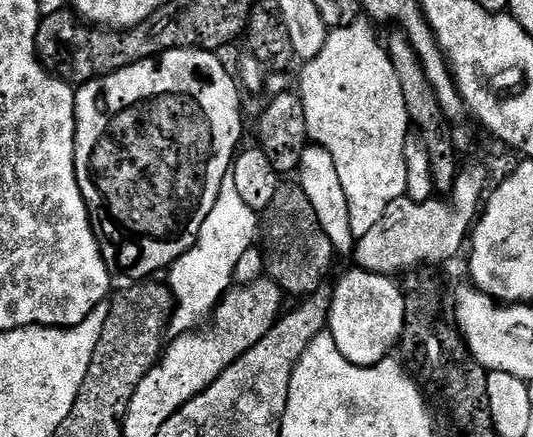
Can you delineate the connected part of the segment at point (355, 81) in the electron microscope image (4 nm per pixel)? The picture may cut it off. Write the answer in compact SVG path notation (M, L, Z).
M358 18L349 25L332 27L319 55L304 63L305 68L301 72L297 87L309 139L314 145L323 146L331 154L335 168L338 169L343 192L347 195L352 232L356 239L362 238L372 229L387 202L402 198L407 193L404 150L406 137L411 131L409 113L388 49L382 41L380 44L374 29L374 23L367 18Z

